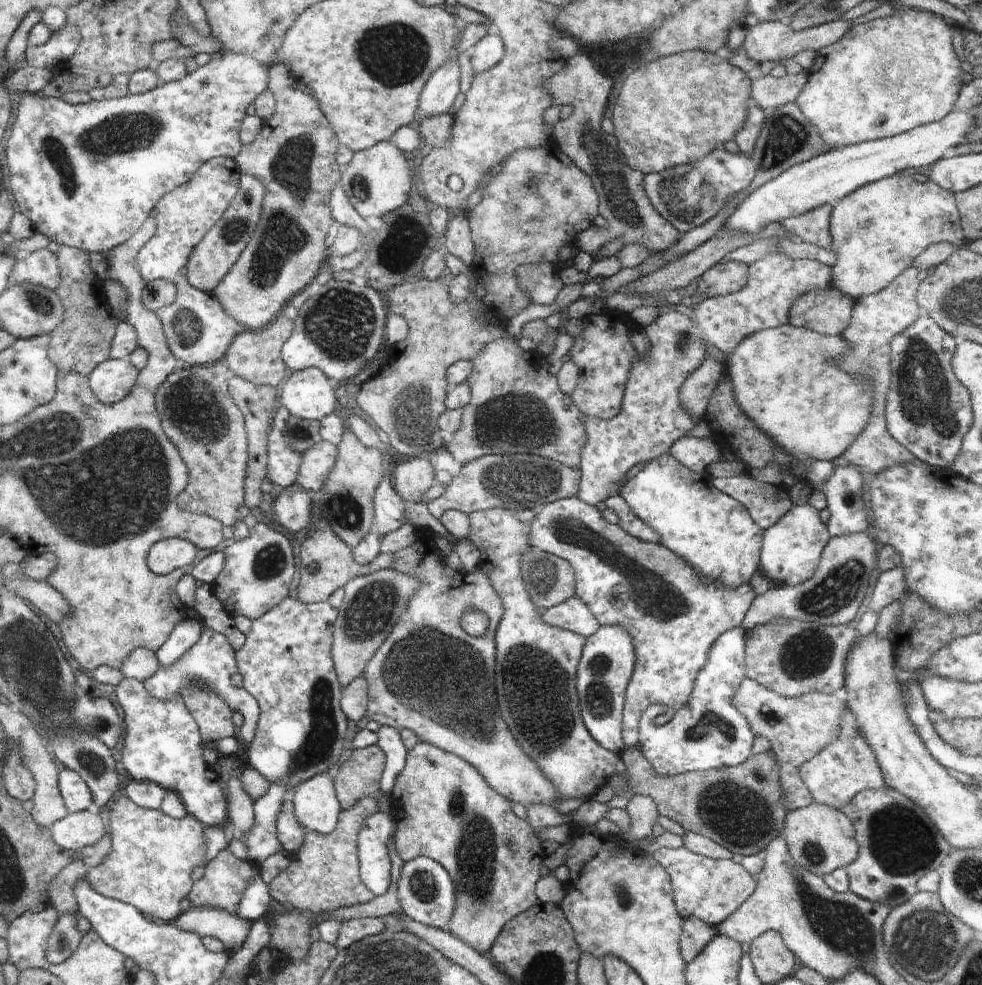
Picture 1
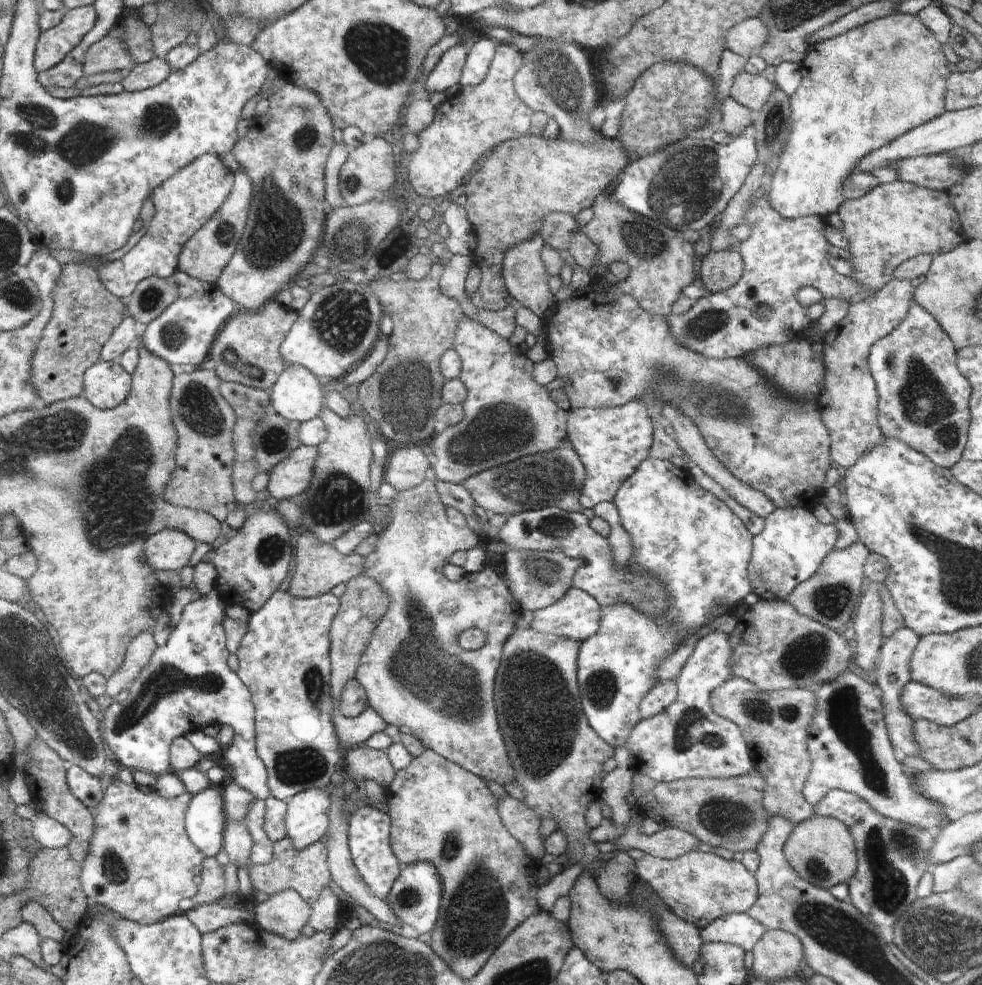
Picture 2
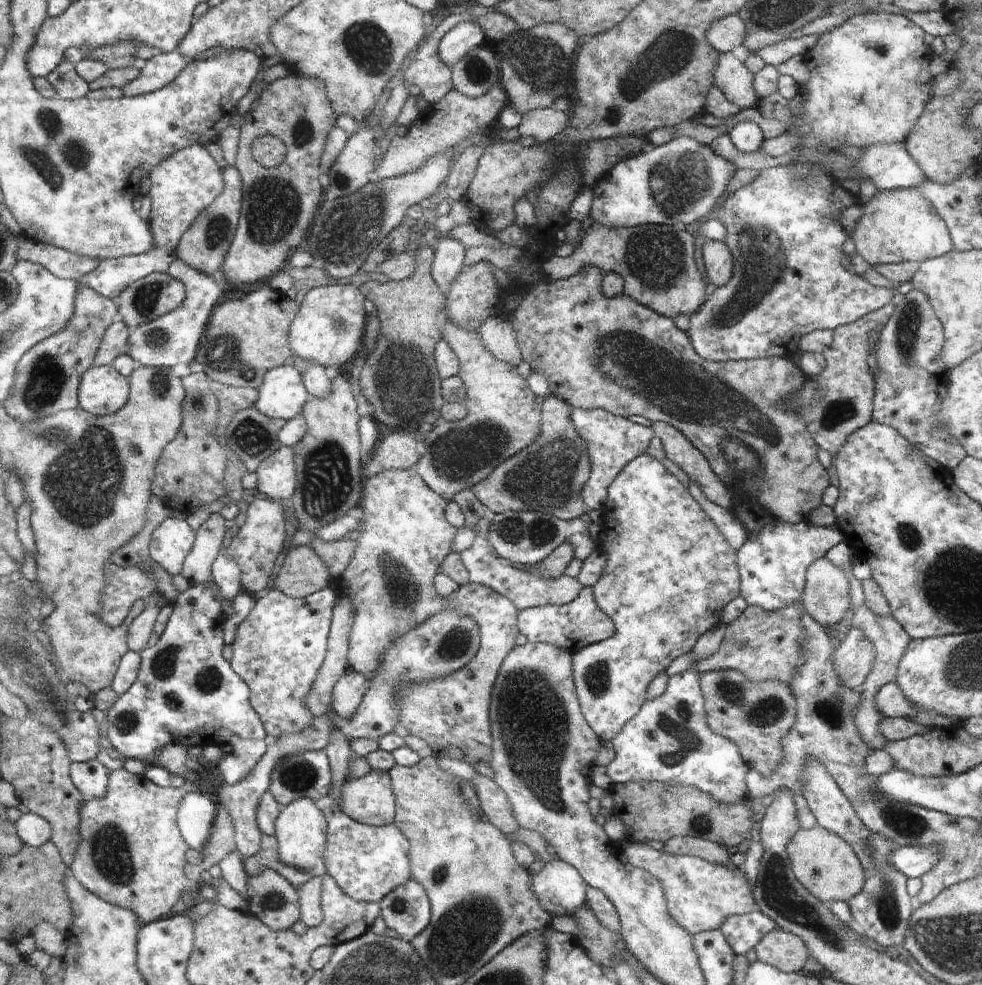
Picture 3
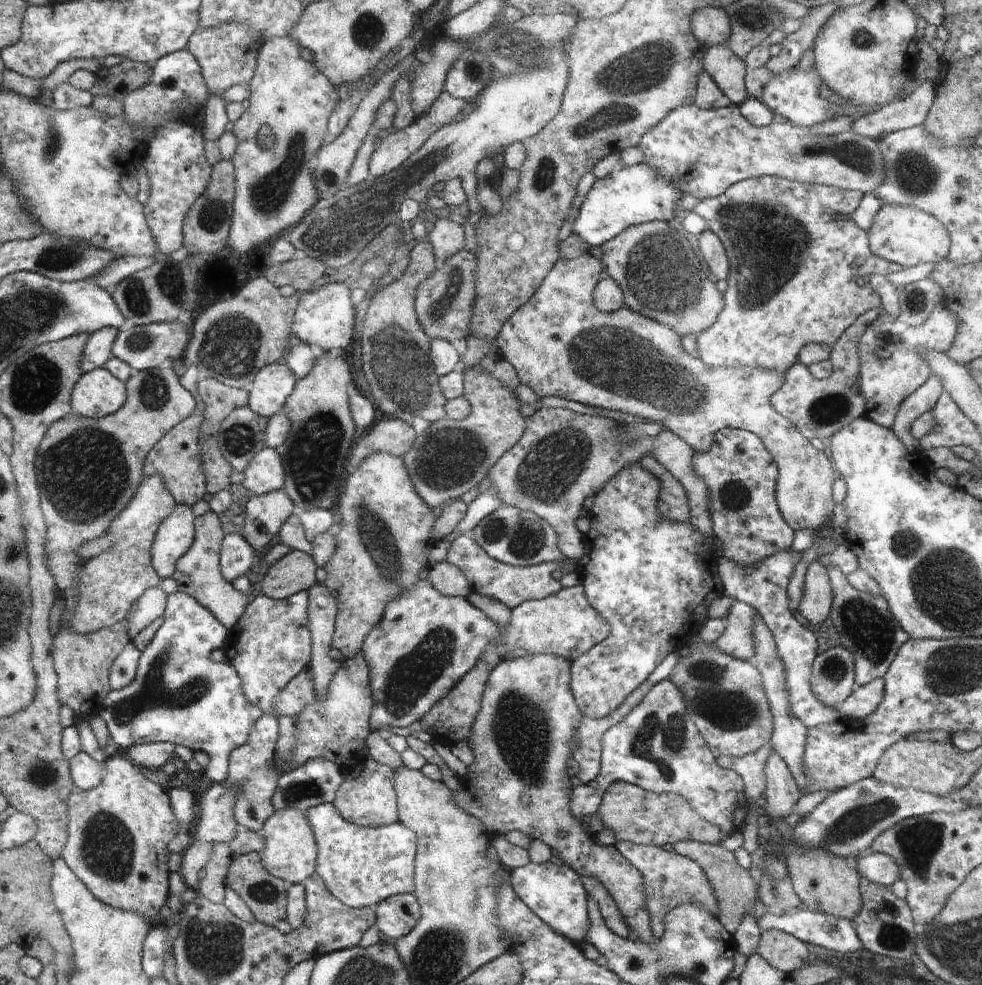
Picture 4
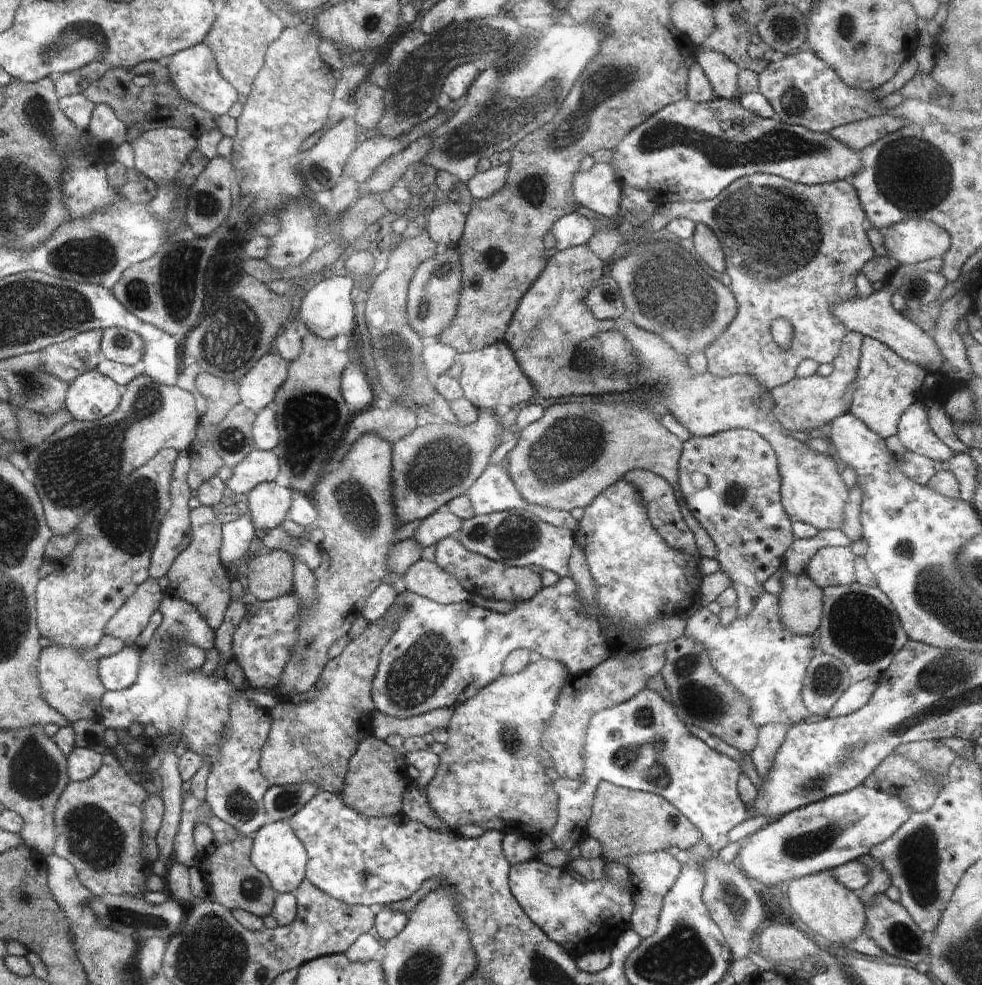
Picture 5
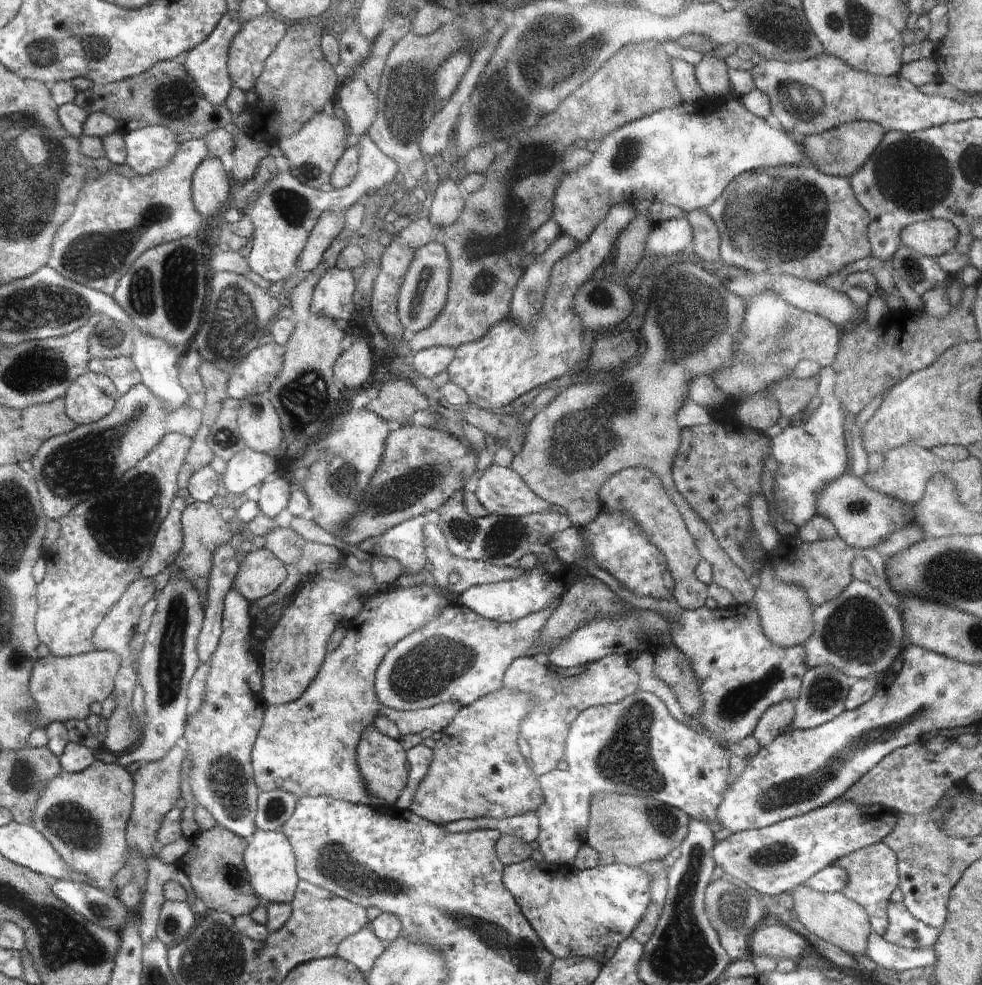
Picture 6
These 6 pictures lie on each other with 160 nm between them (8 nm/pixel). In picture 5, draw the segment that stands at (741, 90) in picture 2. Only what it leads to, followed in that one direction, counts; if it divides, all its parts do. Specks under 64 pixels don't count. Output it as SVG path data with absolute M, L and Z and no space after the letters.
M701 48L697 62L706 73L712 88L720 99L737 98L739 66L721 52Z

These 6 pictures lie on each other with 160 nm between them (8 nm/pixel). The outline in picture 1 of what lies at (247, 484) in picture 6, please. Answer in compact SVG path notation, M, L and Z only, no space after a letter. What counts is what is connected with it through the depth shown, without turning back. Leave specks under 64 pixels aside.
M320 441L302 454L296 482L306 491L318 492L324 488L330 471L336 465L338 447L333 443Z

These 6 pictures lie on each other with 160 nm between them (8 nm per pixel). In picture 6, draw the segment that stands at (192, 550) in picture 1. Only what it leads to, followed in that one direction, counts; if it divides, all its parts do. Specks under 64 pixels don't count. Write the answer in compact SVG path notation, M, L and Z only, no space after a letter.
M179 493L168 516L162 521L161 528L157 530L149 560L141 570L142 576L154 578L179 557L184 547L184 524L181 522L181 514L185 508L184 498Z

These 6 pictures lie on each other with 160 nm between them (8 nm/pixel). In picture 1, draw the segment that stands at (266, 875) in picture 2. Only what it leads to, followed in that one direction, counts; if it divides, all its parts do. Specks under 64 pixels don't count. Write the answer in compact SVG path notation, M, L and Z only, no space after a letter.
M364 797L352 808L341 810L340 822L332 833L306 832L303 845L288 855L290 866L268 882L272 898L288 911L307 911L319 915L342 906L370 902L375 894L361 881L357 840L365 820L378 811L379 804L373 798Z

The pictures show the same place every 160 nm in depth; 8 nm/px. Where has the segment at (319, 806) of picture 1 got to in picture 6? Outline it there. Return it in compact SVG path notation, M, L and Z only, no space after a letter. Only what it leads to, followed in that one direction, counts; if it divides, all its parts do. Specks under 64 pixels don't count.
M257 829L248 841L244 861L250 884L261 902L266 905L292 902L296 896L300 876L297 874L296 851L293 849L293 843L286 838L284 833Z

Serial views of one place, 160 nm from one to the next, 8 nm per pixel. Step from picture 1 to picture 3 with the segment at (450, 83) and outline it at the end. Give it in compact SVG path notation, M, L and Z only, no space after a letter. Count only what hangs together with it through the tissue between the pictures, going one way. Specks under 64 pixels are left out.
M464 22L446 33L438 45L438 58L451 69L469 50L482 46L485 33L479 24Z

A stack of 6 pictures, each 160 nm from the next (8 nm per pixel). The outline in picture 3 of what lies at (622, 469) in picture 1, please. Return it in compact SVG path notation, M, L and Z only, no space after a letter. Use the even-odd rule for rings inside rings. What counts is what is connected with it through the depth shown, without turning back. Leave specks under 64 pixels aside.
M777 166L767 168L762 171L757 180L751 184L744 186L721 199L717 206L716 220L721 222L727 230L727 236L724 240L726 246L730 249L733 260L733 275L730 280L721 287L718 287L714 293L707 297L703 305L698 308L697 312L689 316L688 338L695 348L695 351L706 360L709 361L739 361L748 359L763 359L764 357L789 357L798 352L798 342L802 336L812 332L813 330L830 328L834 330L842 325L848 325L858 318L862 318L869 312L881 309L888 303L895 301L898 297L895 290L886 287L875 287L867 281L862 280L857 273L848 272L840 263L840 255L842 254L842 244L849 241L848 236L853 233L857 220L861 217L863 203L860 198L851 195L844 190L838 181L830 178L830 176L821 172L820 175L814 175L812 168L806 171L803 167L798 166ZM573 408L571 421L586 444L590 461L591 471L581 492L586 512L600 511L606 502L608 487L612 481L631 460L647 454L655 432L652 427L634 423L628 417L615 415L604 409Z

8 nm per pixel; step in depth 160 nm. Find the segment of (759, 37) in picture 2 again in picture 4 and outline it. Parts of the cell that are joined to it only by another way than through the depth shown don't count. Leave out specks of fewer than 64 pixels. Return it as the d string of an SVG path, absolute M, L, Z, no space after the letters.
M704 7L691 20L693 35L704 48L726 45L733 34L733 24L724 8Z

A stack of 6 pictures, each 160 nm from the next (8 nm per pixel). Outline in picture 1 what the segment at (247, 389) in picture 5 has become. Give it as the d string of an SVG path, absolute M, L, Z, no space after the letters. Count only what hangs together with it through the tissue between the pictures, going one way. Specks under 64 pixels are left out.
M316 367L289 372L278 388L278 394L290 414L301 419L321 421L336 410L334 390Z

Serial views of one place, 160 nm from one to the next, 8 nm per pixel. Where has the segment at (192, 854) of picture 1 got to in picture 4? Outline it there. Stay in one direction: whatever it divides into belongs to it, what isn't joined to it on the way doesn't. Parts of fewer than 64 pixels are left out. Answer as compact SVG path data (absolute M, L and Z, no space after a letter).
M108 756L104 762L105 774L102 782L93 789L87 791L81 791L76 788L70 793L67 798L67 815L68 815L68 830L69 835L62 851L61 857L65 860L66 864L74 871L79 879L88 887L88 889L103 903L107 903L110 906L124 909L125 911L134 911L139 913L142 917L154 918L158 916L160 908L166 904L168 900L168 842L172 842L172 838L176 836L176 830L179 830L180 823L177 821L177 816L172 816L173 808L170 808L171 798L168 798L167 790L162 788L157 782L153 782L144 776L144 772L134 766L132 762L128 762L126 758L120 758L120 756Z

